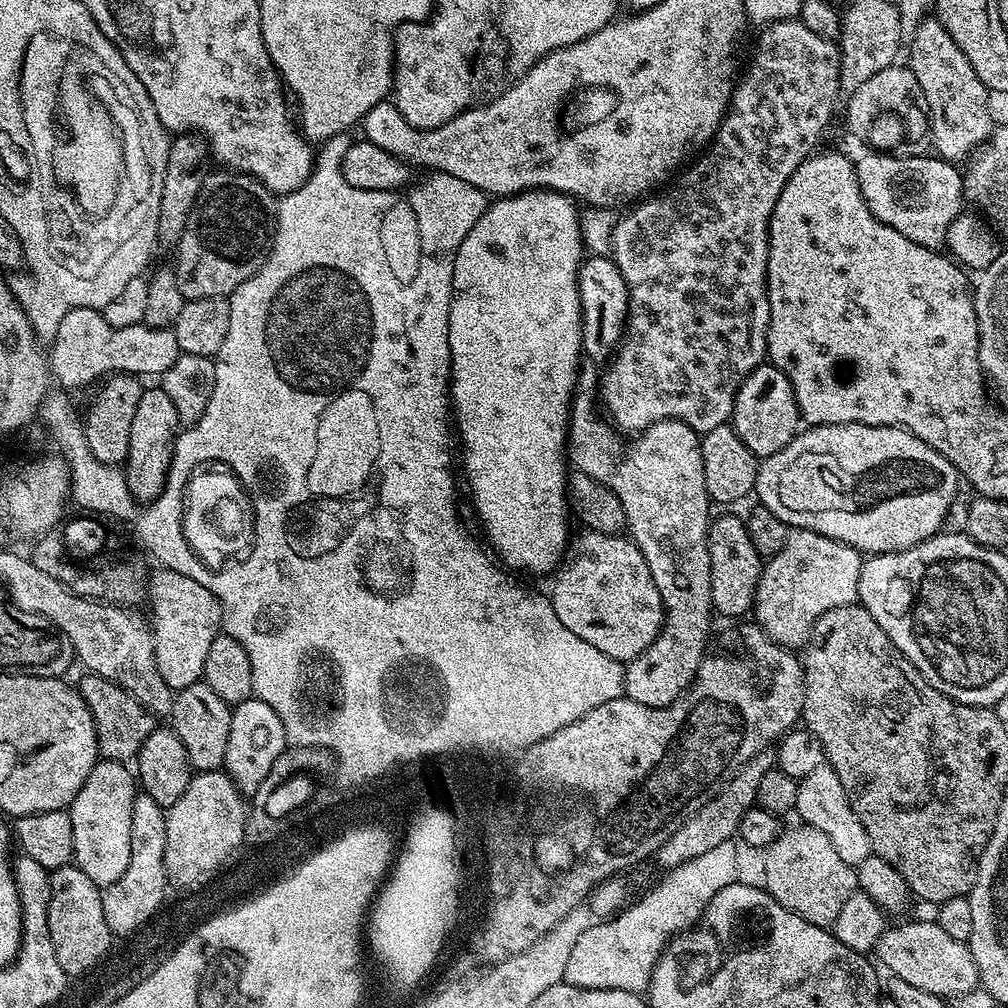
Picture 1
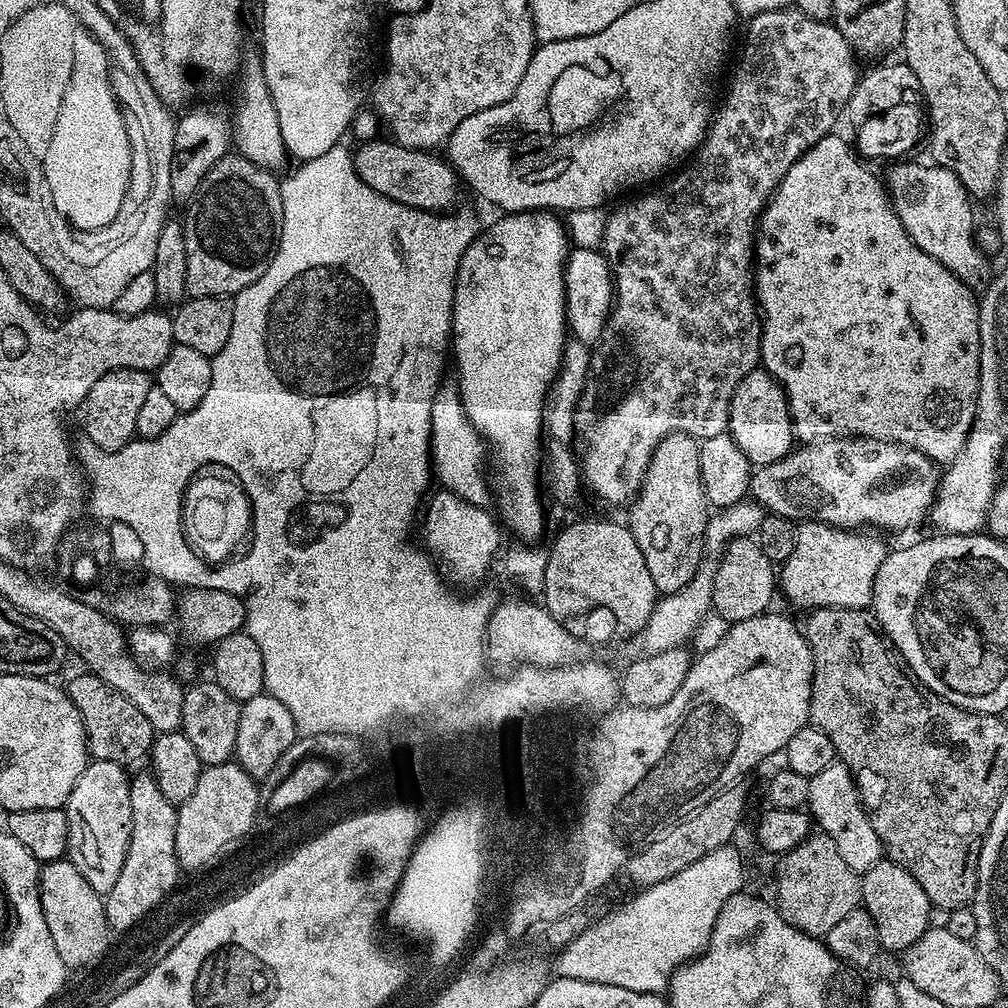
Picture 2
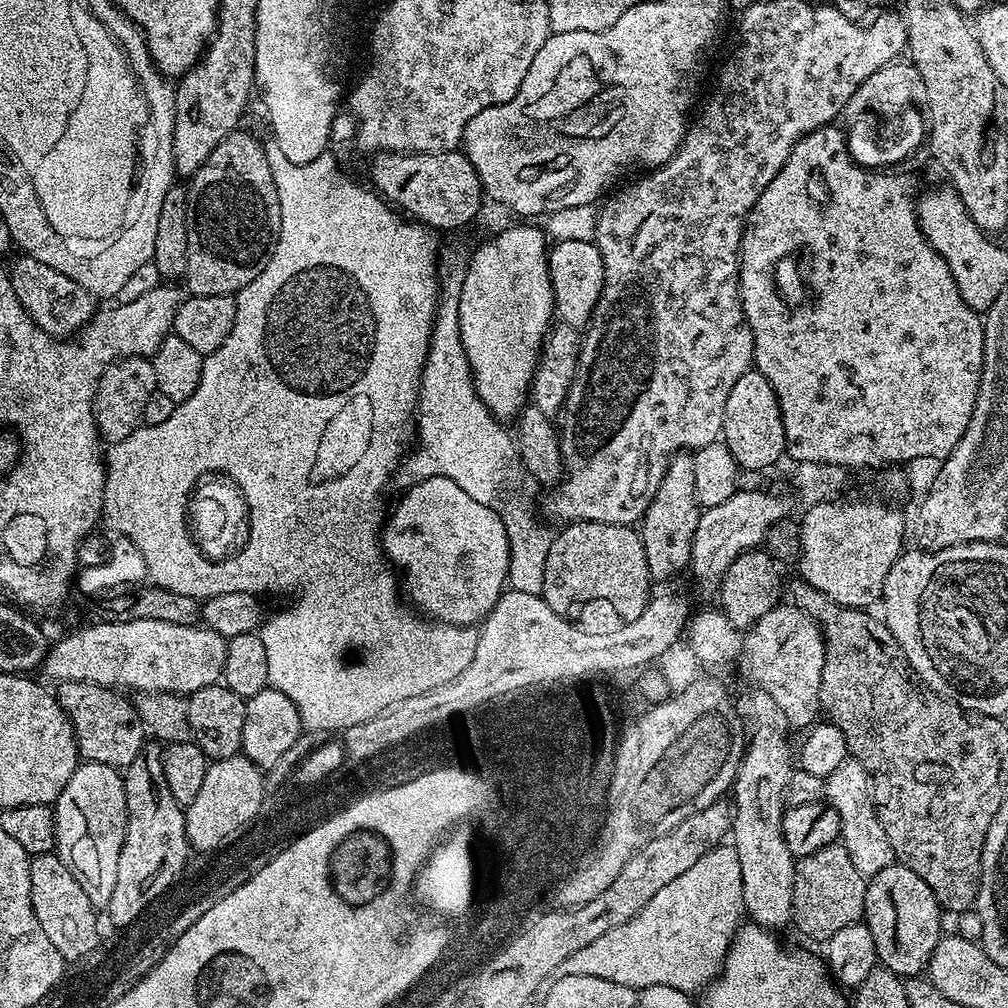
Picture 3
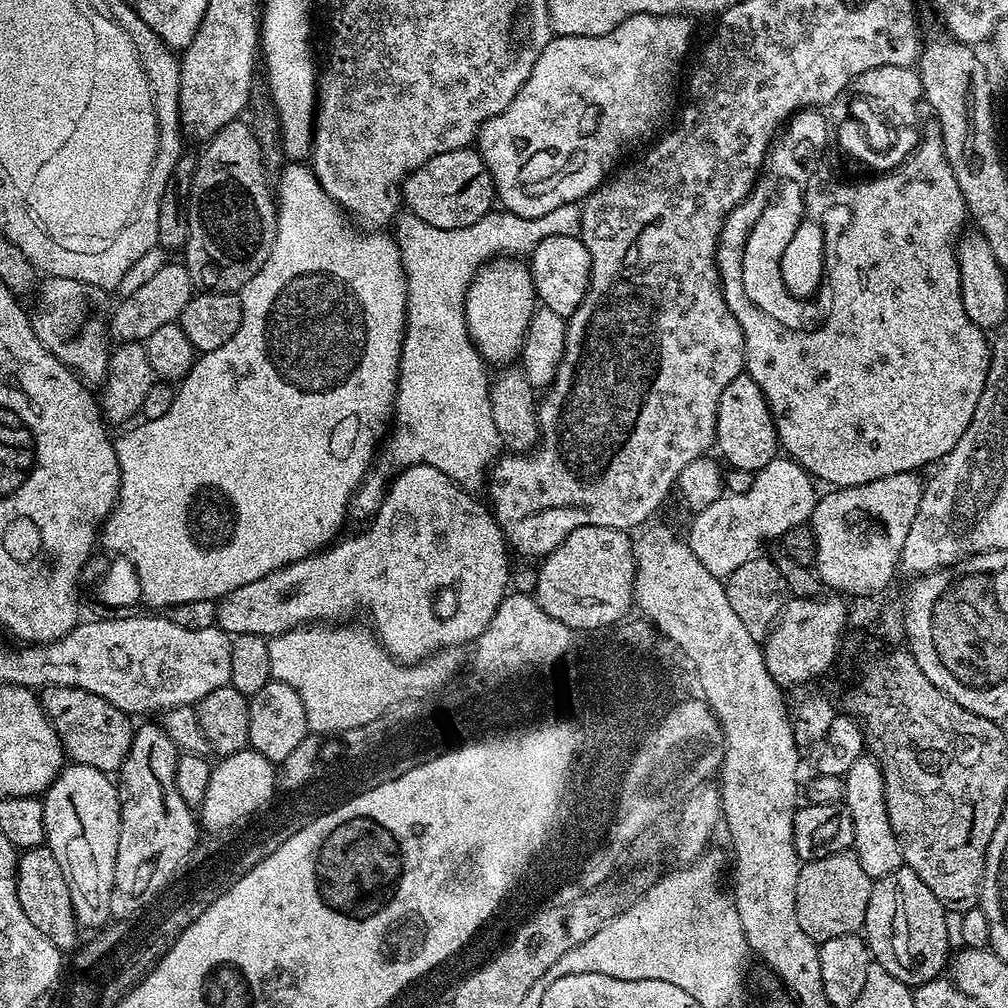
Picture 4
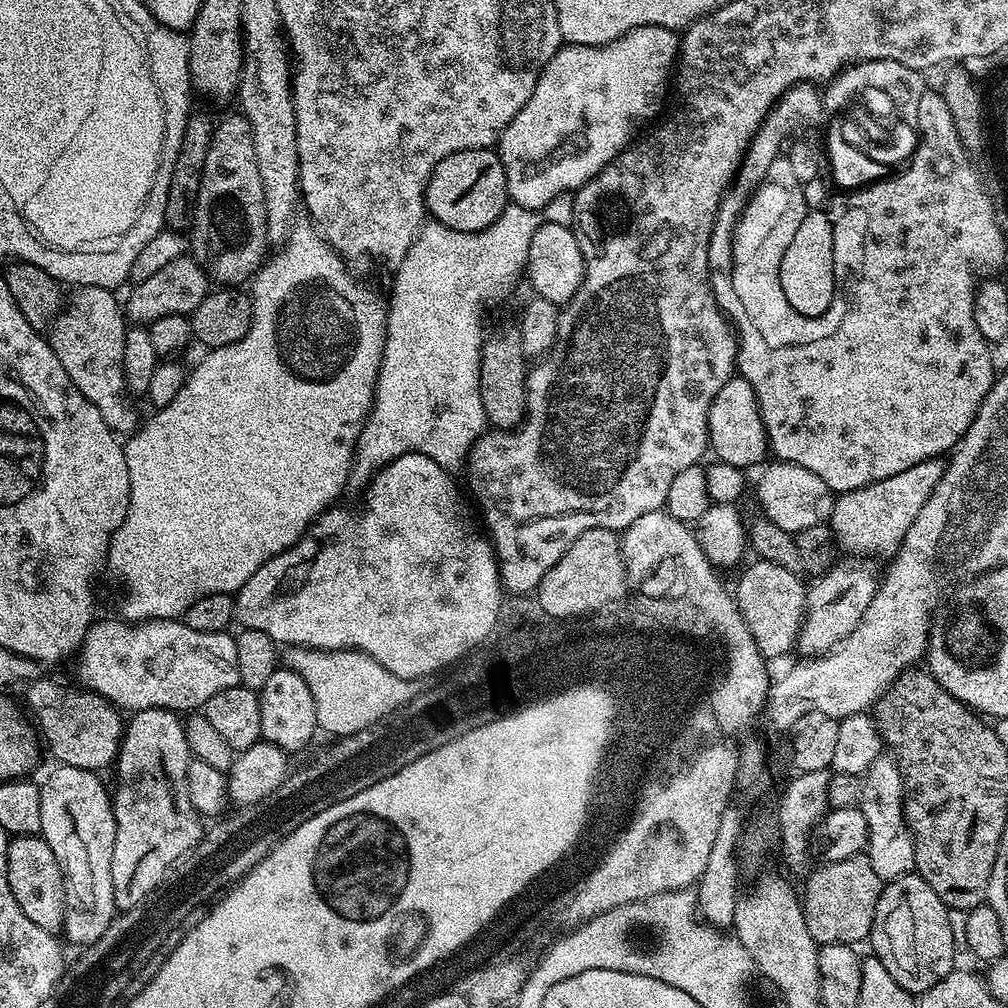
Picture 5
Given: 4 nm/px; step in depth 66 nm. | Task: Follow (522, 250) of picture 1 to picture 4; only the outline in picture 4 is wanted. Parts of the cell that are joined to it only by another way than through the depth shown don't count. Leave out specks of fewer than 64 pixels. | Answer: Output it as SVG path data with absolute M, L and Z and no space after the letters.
M505 254L489 260L470 282L464 313L466 326L480 357L489 365L508 366L524 351L524 336L538 307L532 269L520 258Z

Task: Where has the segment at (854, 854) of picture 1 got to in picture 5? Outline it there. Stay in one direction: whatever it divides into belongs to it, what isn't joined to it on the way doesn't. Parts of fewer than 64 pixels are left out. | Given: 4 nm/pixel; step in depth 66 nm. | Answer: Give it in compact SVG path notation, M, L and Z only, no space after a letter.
M881 754L874 758L874 762L864 773L862 783L864 789L858 807L866 818L868 861L870 866L874 866L874 874L878 874L881 882L898 879L911 873L916 867L912 831L904 820L904 778L900 767L891 755Z

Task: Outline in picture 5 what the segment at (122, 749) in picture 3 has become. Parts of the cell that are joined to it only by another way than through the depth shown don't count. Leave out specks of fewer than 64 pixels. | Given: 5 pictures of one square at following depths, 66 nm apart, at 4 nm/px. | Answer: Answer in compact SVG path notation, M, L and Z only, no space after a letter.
M37 678L23 689L23 703L42 737L43 743L52 751L56 762L74 766L78 770L99 773L113 763L120 753L120 742L124 739L125 717L121 711L97 692L83 687L63 688L56 680Z

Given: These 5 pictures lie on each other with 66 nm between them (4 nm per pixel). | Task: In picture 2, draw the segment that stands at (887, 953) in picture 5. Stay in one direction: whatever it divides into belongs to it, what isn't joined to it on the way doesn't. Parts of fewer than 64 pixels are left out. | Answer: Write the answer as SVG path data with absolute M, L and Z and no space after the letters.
M881 858L861 875L860 893L862 906L871 915L879 942L885 951L907 951L928 930L931 904L926 892L909 871L890 858Z

